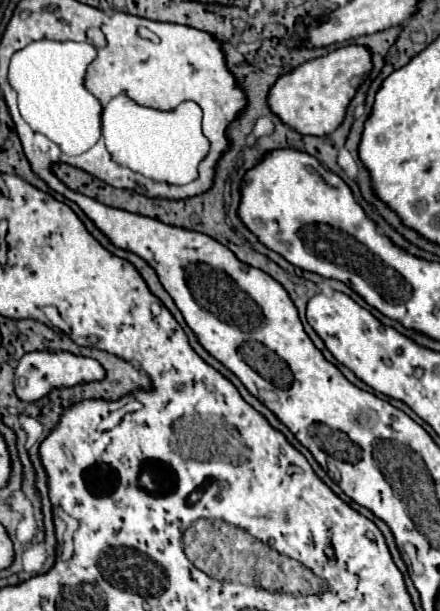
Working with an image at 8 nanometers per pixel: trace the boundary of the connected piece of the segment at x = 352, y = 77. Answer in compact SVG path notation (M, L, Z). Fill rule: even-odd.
M340 47L324 57L298 65L286 75L280 75L278 83L270 87L270 109L284 125L302 135L328 135L342 123L350 99L370 69L372 59L366 47Z

